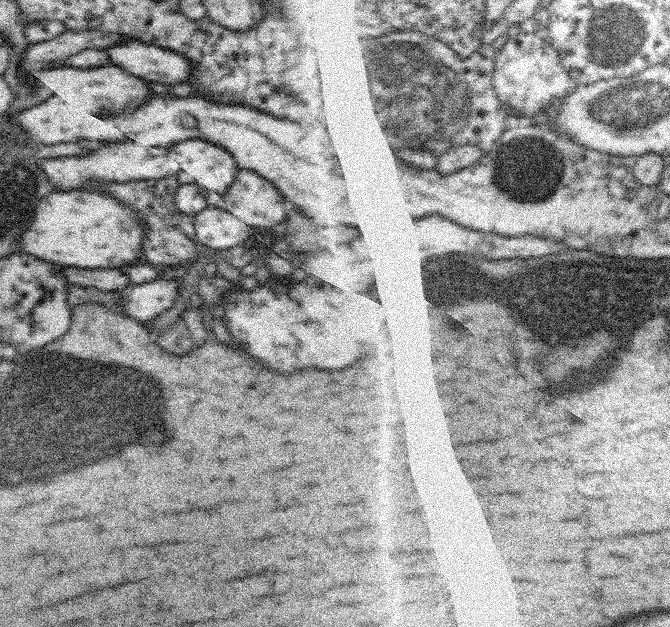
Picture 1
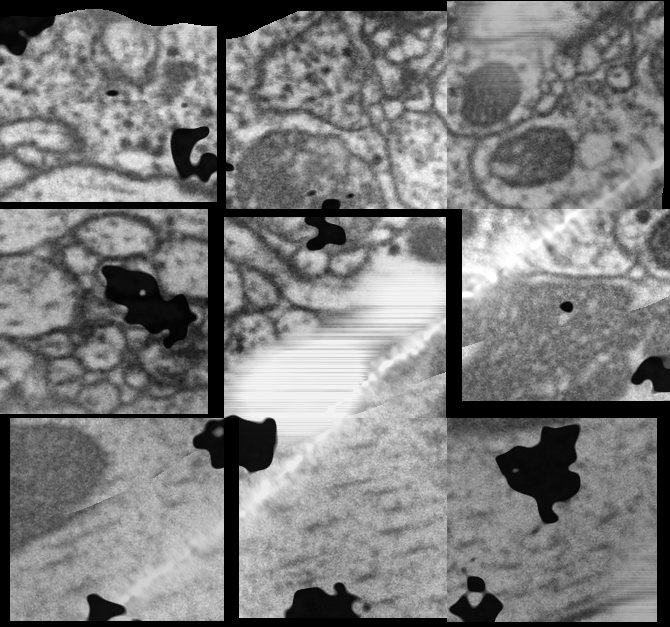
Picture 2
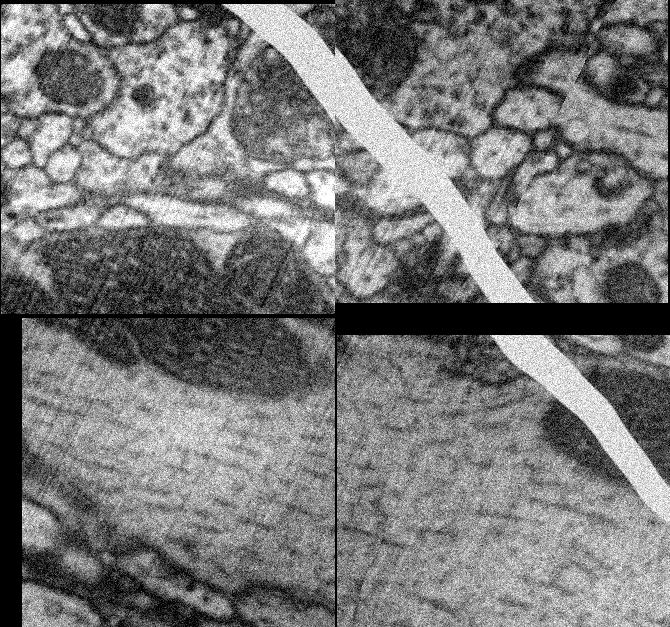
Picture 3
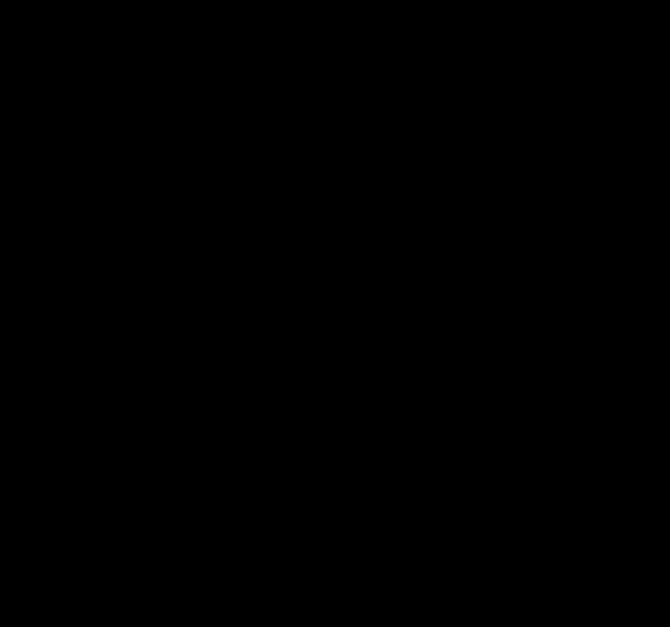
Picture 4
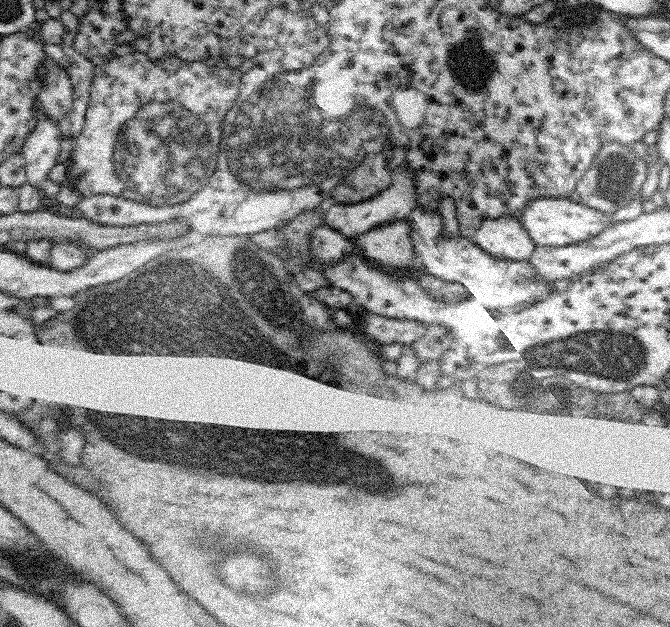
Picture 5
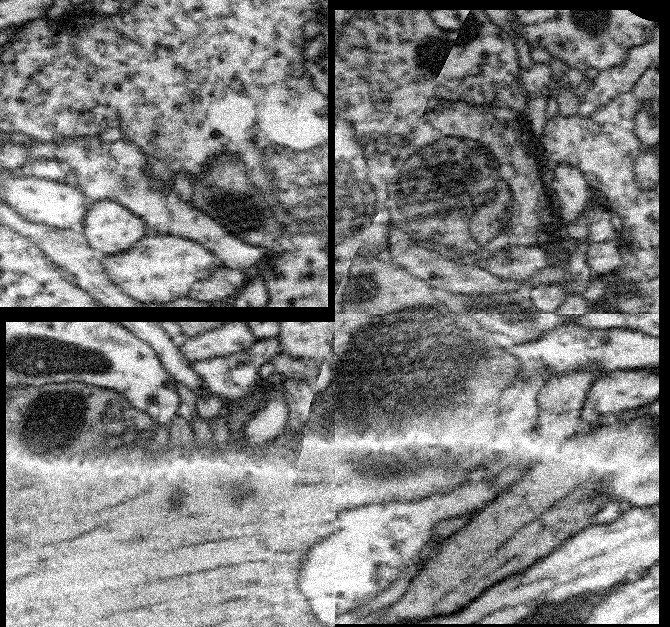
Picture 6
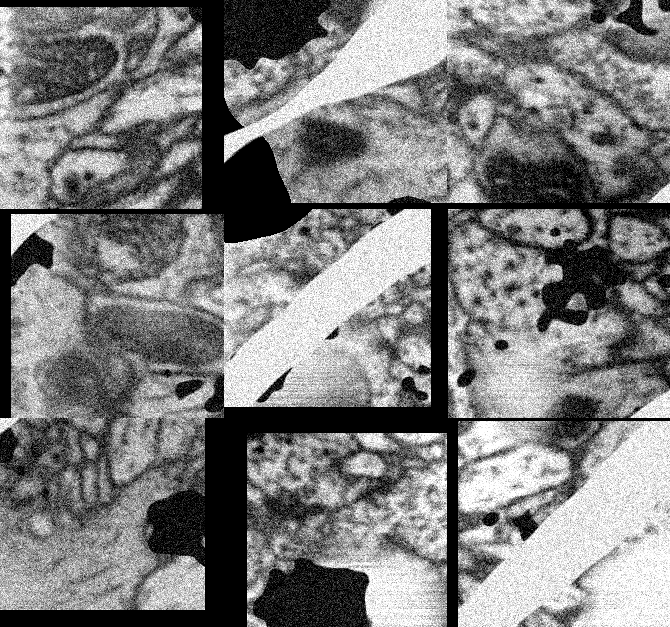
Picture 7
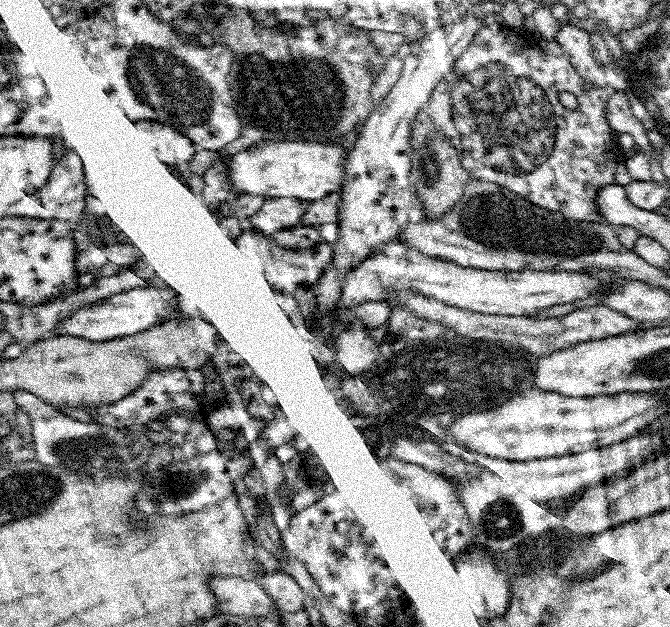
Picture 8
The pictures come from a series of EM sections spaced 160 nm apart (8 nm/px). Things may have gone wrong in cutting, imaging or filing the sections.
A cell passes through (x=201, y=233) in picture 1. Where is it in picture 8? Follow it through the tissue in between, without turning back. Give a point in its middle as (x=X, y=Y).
(x=155, y=140)

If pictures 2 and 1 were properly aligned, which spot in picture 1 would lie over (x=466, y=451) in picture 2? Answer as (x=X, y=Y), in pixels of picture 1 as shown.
(x=513, y=431)

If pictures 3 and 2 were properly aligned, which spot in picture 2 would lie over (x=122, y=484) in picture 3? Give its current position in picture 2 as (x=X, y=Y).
(x=569, y=532)

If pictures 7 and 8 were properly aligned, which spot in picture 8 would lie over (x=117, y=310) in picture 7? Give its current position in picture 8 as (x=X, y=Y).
(x=504, y=210)

